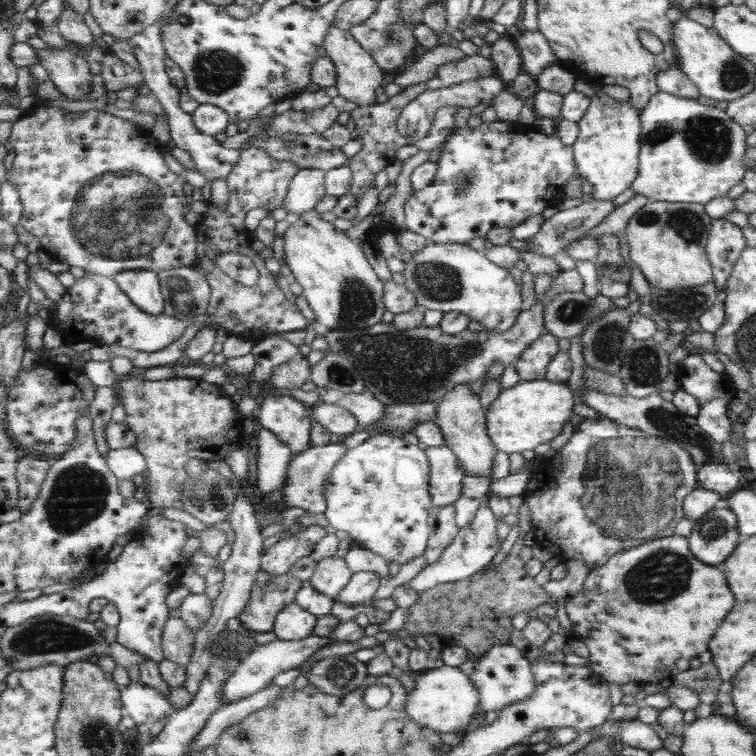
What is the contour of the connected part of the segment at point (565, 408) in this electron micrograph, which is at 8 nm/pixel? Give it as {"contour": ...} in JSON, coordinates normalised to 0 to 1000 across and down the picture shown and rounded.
{"contour":[[[688,503],[681,511],[663,517],[643,545],[649,582],[659,595],[671,601],[708,595],[713,587],[728,585],[729,579],[741,574],[745,560],[757,549],[755,540],[761,533],[761,524],[747,505]]]}

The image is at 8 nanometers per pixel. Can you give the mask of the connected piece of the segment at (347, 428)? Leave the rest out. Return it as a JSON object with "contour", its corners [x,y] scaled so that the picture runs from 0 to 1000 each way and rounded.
{"contour":[[[421,533],[411,540],[411,550],[417,552],[435,571],[460,575],[478,566],[474,553],[458,540],[444,534]]]}

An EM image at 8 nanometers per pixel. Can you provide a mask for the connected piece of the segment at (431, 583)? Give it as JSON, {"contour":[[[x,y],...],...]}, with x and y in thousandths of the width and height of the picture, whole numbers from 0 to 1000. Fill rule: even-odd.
{"contour":[[[638,664],[626,693],[608,700],[607,706],[589,726],[585,737],[577,745],[565,746],[552,762],[537,771],[538,776],[550,780],[552,784],[571,782],[579,772],[615,767],[644,753],[644,749],[652,743],[652,738],[663,728],[663,717],[660,717],[660,709],[657,709],[657,693],[660,693],[660,689],[648,668],[644,664]]]}

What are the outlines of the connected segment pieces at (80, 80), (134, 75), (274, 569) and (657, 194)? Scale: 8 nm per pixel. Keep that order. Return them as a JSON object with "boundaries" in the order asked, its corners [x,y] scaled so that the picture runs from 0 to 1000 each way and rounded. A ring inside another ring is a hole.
{"boundaries":[[[[49,66],[53,85],[62,93],[65,104],[90,132],[115,132],[123,122],[123,98],[114,74],[91,66]]],[[[140,67],[136,74],[132,99],[139,108],[140,124],[171,115],[183,116],[192,111],[187,94],[177,91],[172,85],[144,67]]],[[[406,692],[390,710],[366,716],[349,729],[347,753],[364,762],[380,758],[393,741],[411,734],[418,720],[433,708],[427,696]]],[[[869,120],[844,148],[844,157],[847,159],[844,216],[841,235],[833,243],[833,250],[840,257],[849,257],[858,266],[931,271],[946,259],[960,259],[967,246],[981,243],[987,177],[956,146],[925,138],[917,131]]]]}

